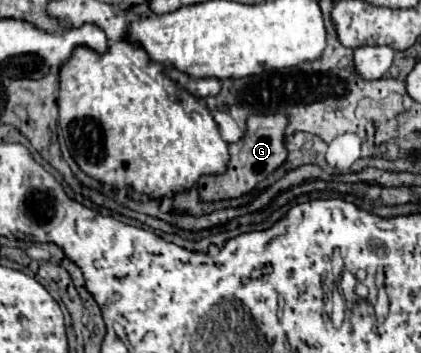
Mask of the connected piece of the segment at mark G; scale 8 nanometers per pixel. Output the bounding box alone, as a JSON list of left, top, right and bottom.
[199,114,287,202]

